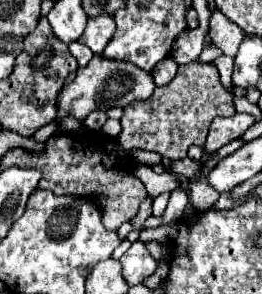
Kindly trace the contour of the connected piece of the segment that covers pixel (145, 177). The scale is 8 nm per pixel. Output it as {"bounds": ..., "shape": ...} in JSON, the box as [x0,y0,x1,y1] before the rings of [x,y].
{"bounds":[134,164,180,200],"shape":[[[136,164],[134,166],[134,176],[138,176],[142,180],[142,184],[146,186],[148,190],[148,196],[154,200],[156,196],[160,196],[162,192],[172,192],[176,188],[180,188],[178,180],[170,174],[154,174],[154,170],[150,166],[142,166],[142,164]]]}

